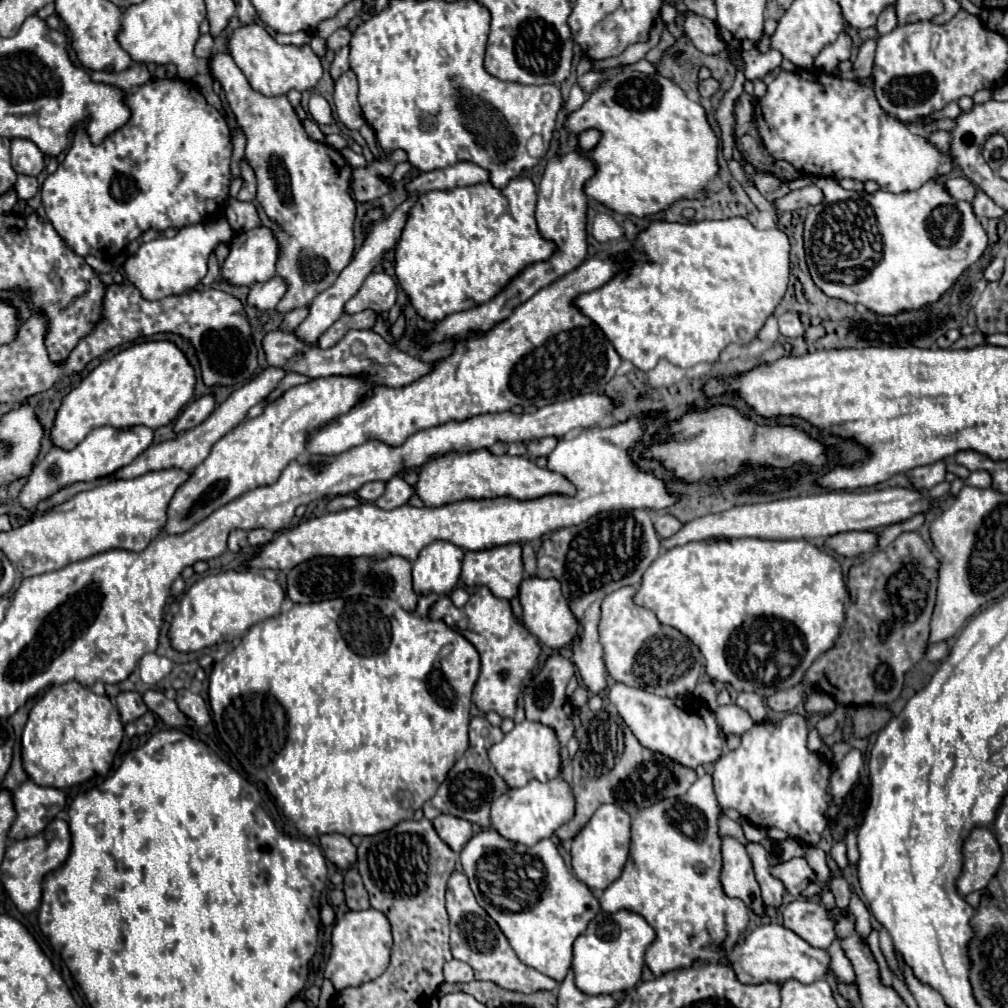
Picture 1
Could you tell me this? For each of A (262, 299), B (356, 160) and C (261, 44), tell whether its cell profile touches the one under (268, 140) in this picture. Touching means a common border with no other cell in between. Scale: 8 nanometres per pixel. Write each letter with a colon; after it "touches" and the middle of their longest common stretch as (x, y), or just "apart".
A: touches (286, 289)
B: touches (345, 160)
C: touches (249, 82)

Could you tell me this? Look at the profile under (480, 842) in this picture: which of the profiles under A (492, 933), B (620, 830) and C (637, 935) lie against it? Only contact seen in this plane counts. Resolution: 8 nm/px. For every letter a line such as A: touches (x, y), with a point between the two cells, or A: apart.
A: touches (502, 931)
B: touches (581, 881)
C: touches (577, 937)

